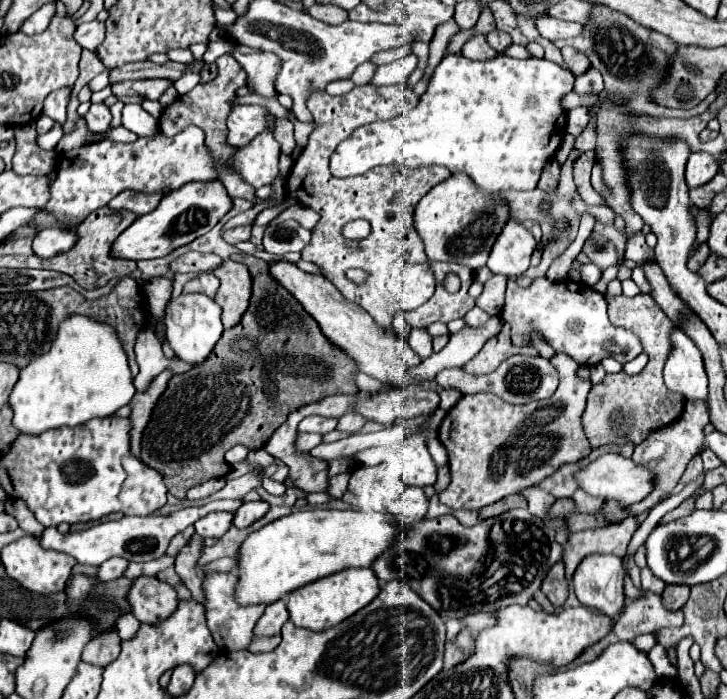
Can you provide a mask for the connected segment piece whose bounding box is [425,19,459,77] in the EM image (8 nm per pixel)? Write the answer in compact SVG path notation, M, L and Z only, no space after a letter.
M449 19L449 23L441 23L441 27L437 27L437 31L429 43L429 65L425 69L425 77L441 63L445 49L457 31L459 31L459 27L457 27L455 19Z

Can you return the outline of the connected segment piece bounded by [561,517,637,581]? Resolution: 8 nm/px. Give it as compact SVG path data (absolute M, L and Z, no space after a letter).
M635 517L625 519L619 525L609 525L609 527L599 527L599 529L589 529L589 531L579 531L579 533L569 533L567 543L563 543L563 563L565 563L565 579L571 581L573 571L577 565L593 553L615 553L619 557L625 557L627 545L637 531L637 521Z

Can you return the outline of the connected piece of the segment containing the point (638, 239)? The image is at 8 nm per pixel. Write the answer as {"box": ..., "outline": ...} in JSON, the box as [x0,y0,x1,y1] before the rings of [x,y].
{"box":[625,233,655,267],"outline":[[[637,233],[637,235],[633,235],[633,237],[627,241],[625,259],[635,261],[639,267],[641,267],[643,263],[647,263],[647,261],[655,261],[653,249],[647,247],[647,243],[645,243],[645,235],[643,235],[643,233]]]}

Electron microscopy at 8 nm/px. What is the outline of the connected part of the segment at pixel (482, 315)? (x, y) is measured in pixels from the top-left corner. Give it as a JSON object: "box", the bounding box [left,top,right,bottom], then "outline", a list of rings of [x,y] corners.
{"box":[465,307,489,327],"outline":[[[473,307],[469,313],[465,313],[465,323],[467,325],[471,325],[471,327],[479,327],[479,325],[483,325],[487,319],[489,319],[489,315],[485,313],[485,311],[481,311],[479,307]]]}

